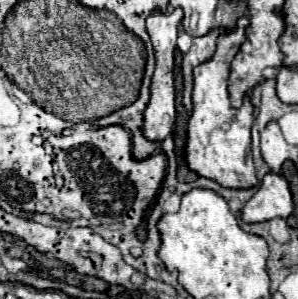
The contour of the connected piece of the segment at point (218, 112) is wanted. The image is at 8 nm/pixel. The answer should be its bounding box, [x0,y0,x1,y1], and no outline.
[185,19,257,189]

